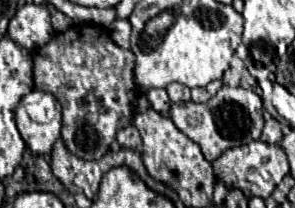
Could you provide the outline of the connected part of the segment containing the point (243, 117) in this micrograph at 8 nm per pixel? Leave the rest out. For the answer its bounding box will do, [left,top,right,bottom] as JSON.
[170,85,264,161]

